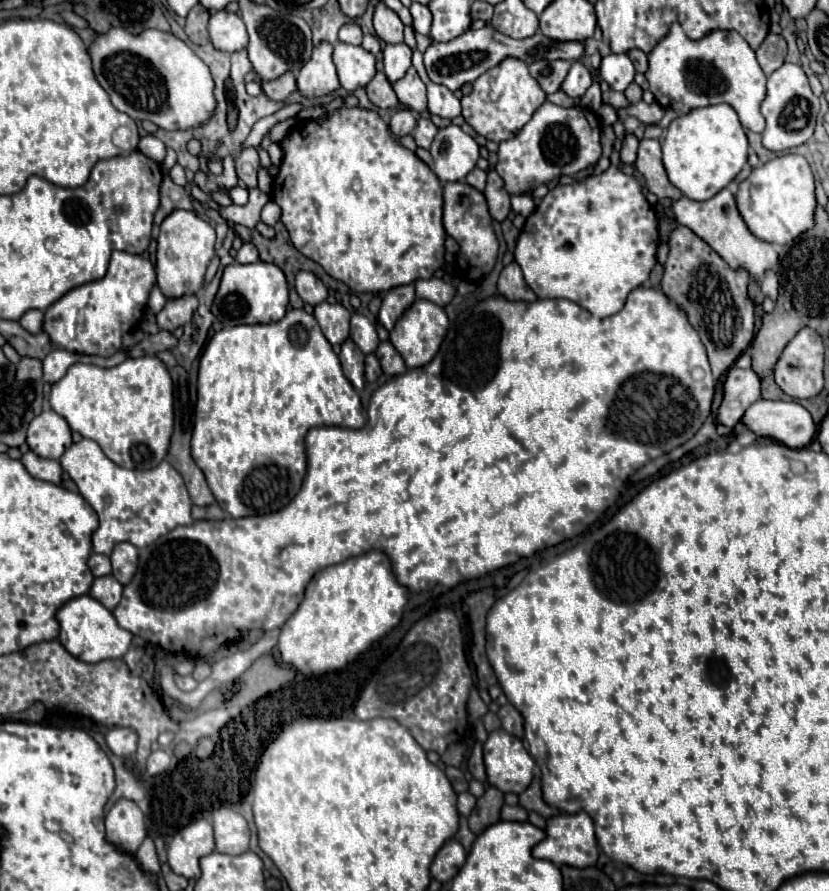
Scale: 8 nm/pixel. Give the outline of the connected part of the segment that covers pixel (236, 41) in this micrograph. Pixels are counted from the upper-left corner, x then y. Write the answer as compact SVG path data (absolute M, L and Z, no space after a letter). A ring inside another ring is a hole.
M215 11L209 19L209 37L215 49L235 53L247 47L247 31L235 13L229 11Z

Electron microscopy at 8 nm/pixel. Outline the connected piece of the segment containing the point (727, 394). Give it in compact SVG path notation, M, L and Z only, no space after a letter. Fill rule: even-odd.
M731 367L723 383L723 401L717 411L717 423L725 427L735 427L745 409L761 399L761 383L751 369Z

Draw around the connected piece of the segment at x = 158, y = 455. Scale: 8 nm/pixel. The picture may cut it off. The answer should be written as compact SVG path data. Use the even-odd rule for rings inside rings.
M157 357L127 359L115 367L97 367L91 363L75 363L67 369L65 377L53 383L49 403L69 427L87 439L101 445L103 453L125 469L155 469L169 451L173 433L173 381L167 367Z

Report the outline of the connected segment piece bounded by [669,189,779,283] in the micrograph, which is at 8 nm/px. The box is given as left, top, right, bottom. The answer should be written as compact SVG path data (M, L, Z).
M723 189L719 191L715 197L699 203L687 197L681 197L679 201L669 201L677 221L685 227L689 227L695 235L699 235L705 243L709 243L709 247L731 267L731 269L745 269L749 273L749 279L753 281L761 281L763 275L773 269L777 265L777 251L771 243L765 243L761 239L757 239L749 227L745 225L739 209L737 209L737 201L731 189Z

